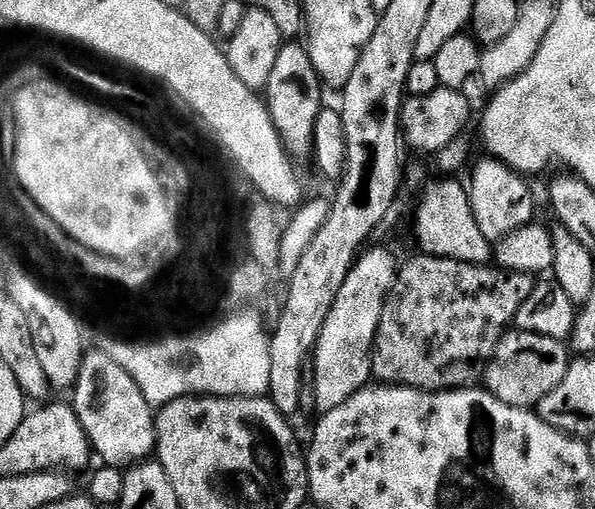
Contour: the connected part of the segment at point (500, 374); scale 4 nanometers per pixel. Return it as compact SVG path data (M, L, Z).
M510 330L495 346L495 354L485 368L484 387L499 402L507 402L507 406L536 409L537 404L563 382L563 374L567 374L571 363L571 352L562 341L547 338L543 334Z

